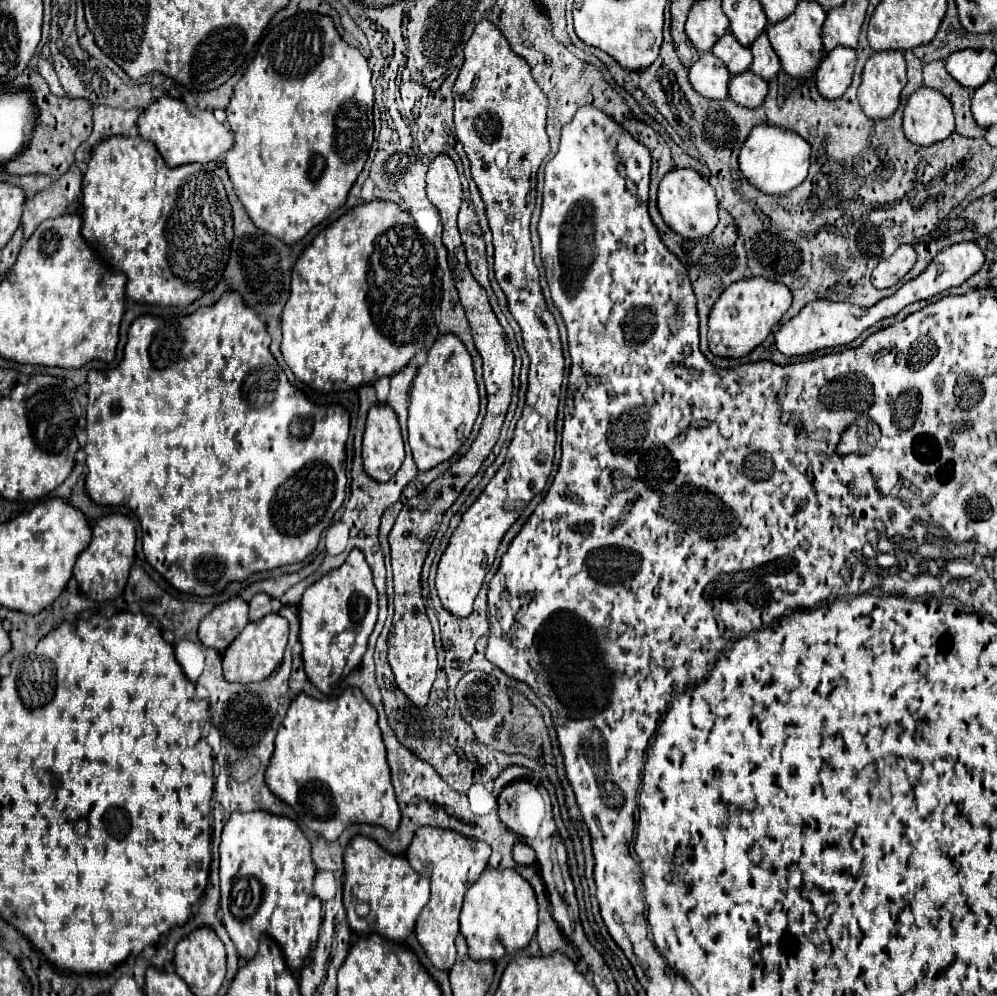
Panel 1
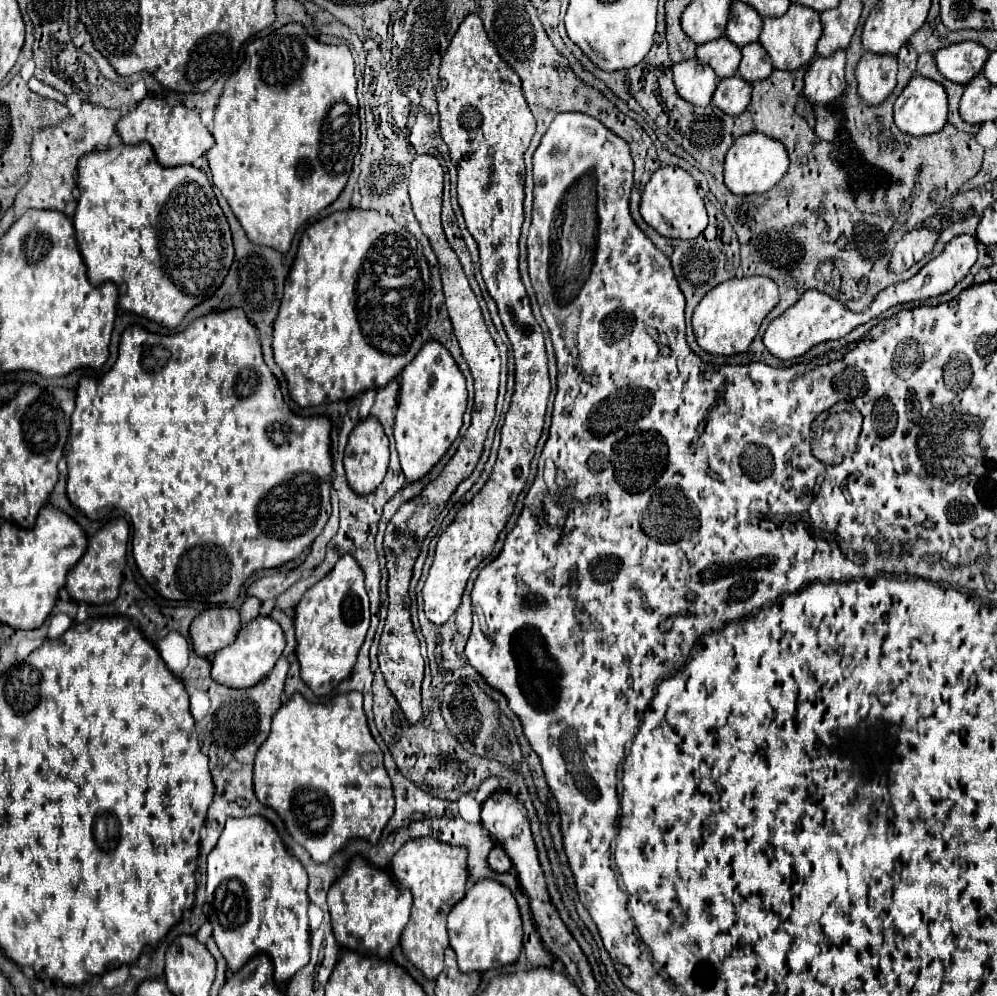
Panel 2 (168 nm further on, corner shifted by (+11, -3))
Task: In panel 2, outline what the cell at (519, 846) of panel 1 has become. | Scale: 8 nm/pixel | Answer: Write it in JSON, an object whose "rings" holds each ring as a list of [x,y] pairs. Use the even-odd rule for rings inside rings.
{"rings":[[[494,846],[490,850],[490,854],[488,854],[488,866],[492,870],[496,870],[496,872],[508,872],[510,866],[512,866],[512,862],[508,860],[508,856],[506,856],[504,850],[500,850],[498,846]]]}

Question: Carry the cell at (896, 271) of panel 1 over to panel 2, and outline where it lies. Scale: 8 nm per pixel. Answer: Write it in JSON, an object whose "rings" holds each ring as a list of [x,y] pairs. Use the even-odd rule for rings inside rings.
{"rings":[[[914,228],[910,230],[894,248],[892,260],[890,260],[890,270],[892,272],[904,272],[916,262],[920,262],[926,254],[932,252],[934,244],[938,240],[938,230],[932,228]]]}

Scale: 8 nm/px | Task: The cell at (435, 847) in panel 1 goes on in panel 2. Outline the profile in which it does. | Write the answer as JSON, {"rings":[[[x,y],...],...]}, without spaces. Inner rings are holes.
{"rings":[[[432,838],[406,842],[392,858],[392,878],[402,890],[410,890],[414,904],[408,924],[402,930],[402,954],[428,978],[434,980],[444,970],[444,950],[448,948],[446,916],[452,904],[460,902],[466,894],[468,868],[464,848],[440,844]]]}

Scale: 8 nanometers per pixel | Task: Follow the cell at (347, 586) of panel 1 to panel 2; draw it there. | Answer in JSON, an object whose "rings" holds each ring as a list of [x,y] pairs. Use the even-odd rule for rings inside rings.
{"rings":[[[344,554],[328,576],[324,576],[320,582],[316,582],[312,588],[308,588],[306,594],[302,596],[300,604],[296,606],[294,622],[296,622],[296,640],[298,640],[296,656],[300,662],[300,676],[316,696],[328,696],[336,684],[340,684],[344,678],[350,676],[350,672],[356,664],[358,650],[360,650],[366,630],[370,626],[370,608],[368,606],[370,606],[370,602],[368,602],[368,594],[364,590],[362,568],[350,554]]]}

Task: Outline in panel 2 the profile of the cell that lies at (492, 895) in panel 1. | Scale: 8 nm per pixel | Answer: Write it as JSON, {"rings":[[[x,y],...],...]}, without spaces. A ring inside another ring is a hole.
{"rings":[[[496,880],[474,882],[448,914],[448,936],[462,972],[486,972],[514,964],[522,950],[522,920],[512,892]]]}

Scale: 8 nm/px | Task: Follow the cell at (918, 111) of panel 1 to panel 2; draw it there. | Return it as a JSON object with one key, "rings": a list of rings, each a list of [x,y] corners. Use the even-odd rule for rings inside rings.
{"rings":[[[920,74],[910,78],[908,86],[894,102],[894,122],[910,136],[940,132],[946,124],[946,114],[948,96],[944,86]]]}

